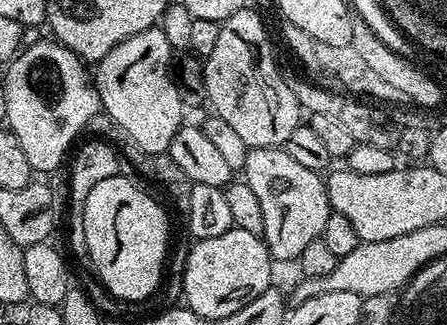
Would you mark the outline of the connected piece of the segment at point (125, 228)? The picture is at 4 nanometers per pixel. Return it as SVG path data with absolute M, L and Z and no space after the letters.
M129 175L107 177L87 193L83 237L87 237L88 262L93 263L102 285L115 298L137 303L161 283L161 270L169 251L169 219L164 209L131 180Z

